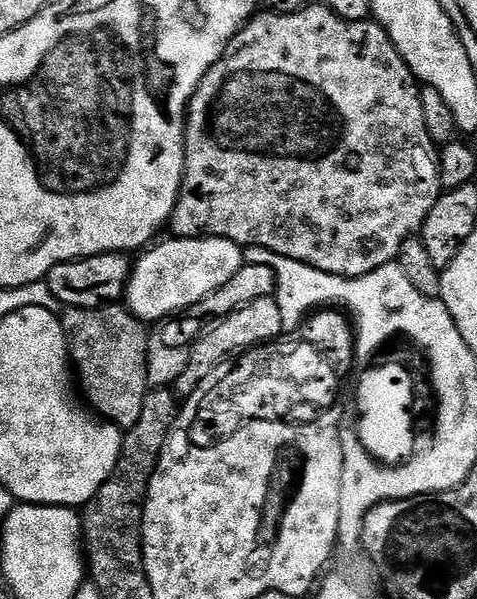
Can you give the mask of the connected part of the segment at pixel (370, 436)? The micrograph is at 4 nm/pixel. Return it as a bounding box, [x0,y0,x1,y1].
[355,367,417,466]

